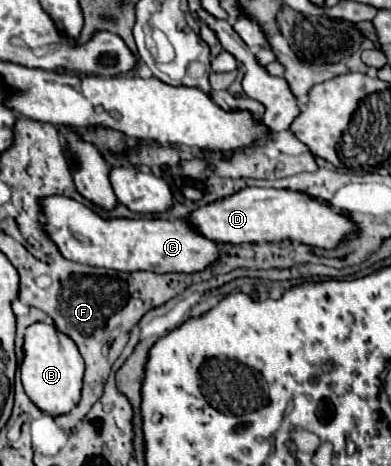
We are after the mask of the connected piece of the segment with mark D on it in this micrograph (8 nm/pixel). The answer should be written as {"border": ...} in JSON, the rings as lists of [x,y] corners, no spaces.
{"border":[[[244,188],[232,196],[192,210],[188,222],[190,226],[194,226],[194,230],[198,230],[198,234],[210,238],[212,242],[228,244],[298,240],[308,246],[334,248],[346,234],[354,232],[354,224],[346,216],[334,212],[320,198],[276,188]]]}

